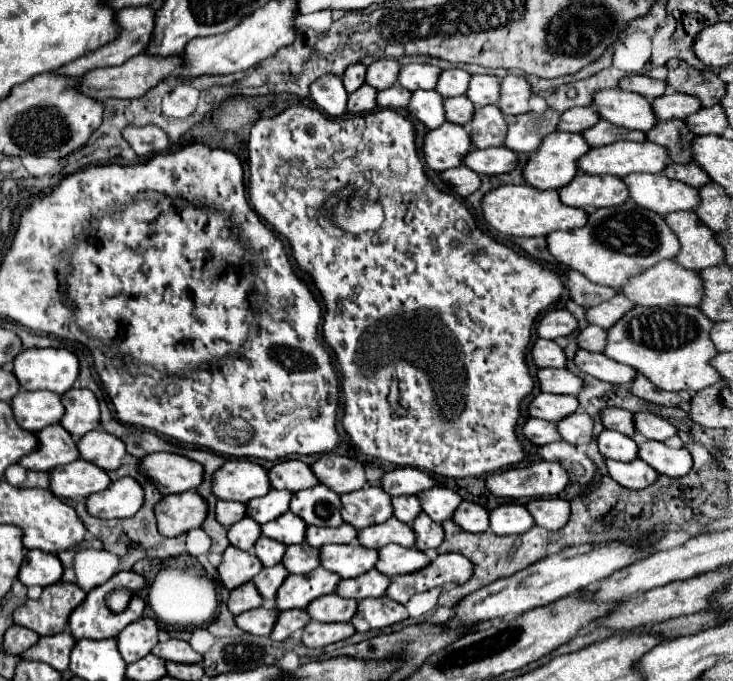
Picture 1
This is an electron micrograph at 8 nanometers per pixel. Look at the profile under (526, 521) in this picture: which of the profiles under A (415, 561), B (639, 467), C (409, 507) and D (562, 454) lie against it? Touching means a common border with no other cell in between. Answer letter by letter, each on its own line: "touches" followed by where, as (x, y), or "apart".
A: apart
B: apart
C: apart
D: apart

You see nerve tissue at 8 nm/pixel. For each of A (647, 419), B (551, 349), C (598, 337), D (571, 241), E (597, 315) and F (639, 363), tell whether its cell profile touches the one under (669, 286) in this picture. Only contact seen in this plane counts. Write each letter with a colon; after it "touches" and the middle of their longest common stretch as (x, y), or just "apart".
A: apart
B: apart
C: apart
D: touches (642, 271)
E: touches (627, 298)
F: touches (666, 305)

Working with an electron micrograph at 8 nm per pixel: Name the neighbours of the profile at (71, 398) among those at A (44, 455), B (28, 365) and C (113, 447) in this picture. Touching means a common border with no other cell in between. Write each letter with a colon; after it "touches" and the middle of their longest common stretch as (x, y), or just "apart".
A: touches (67, 431)
B: touches (68, 389)
C: touches (88, 431)

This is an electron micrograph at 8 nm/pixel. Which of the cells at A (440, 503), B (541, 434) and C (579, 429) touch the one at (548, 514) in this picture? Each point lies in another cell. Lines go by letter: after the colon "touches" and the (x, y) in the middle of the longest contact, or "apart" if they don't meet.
A: apart
B: apart
C: apart

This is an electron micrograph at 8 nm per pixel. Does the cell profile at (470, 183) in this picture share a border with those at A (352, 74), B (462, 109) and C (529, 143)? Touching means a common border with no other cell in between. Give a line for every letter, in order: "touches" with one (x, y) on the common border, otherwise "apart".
A: apart
B: apart
C: apart

